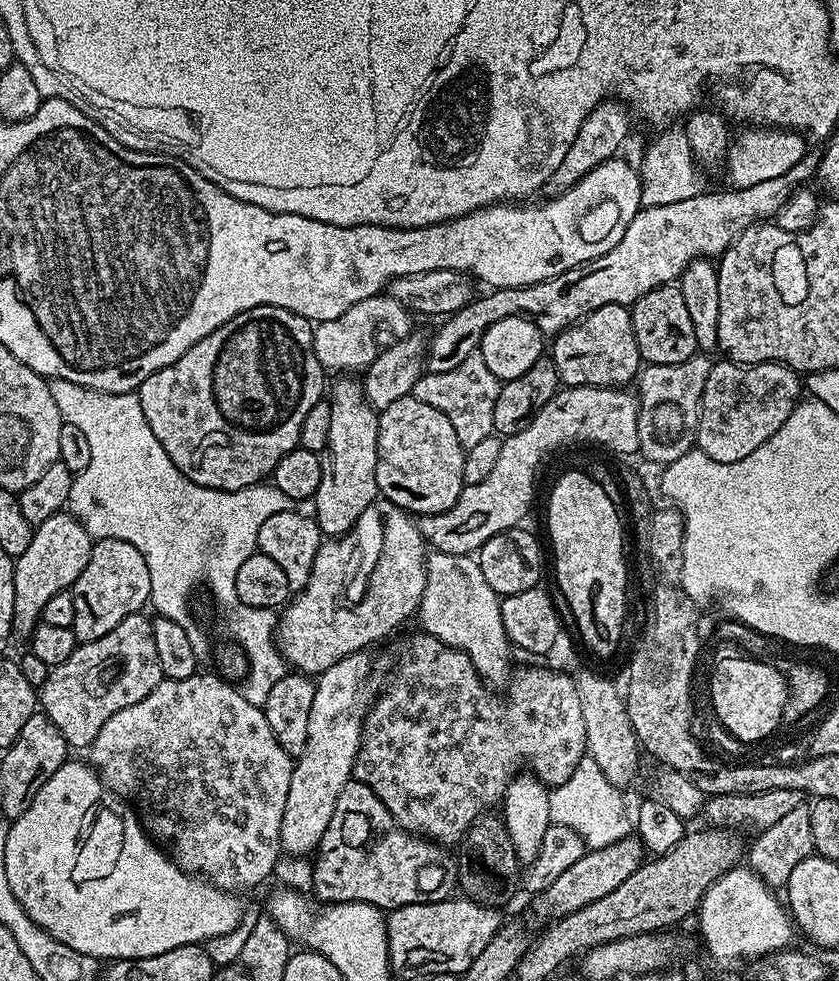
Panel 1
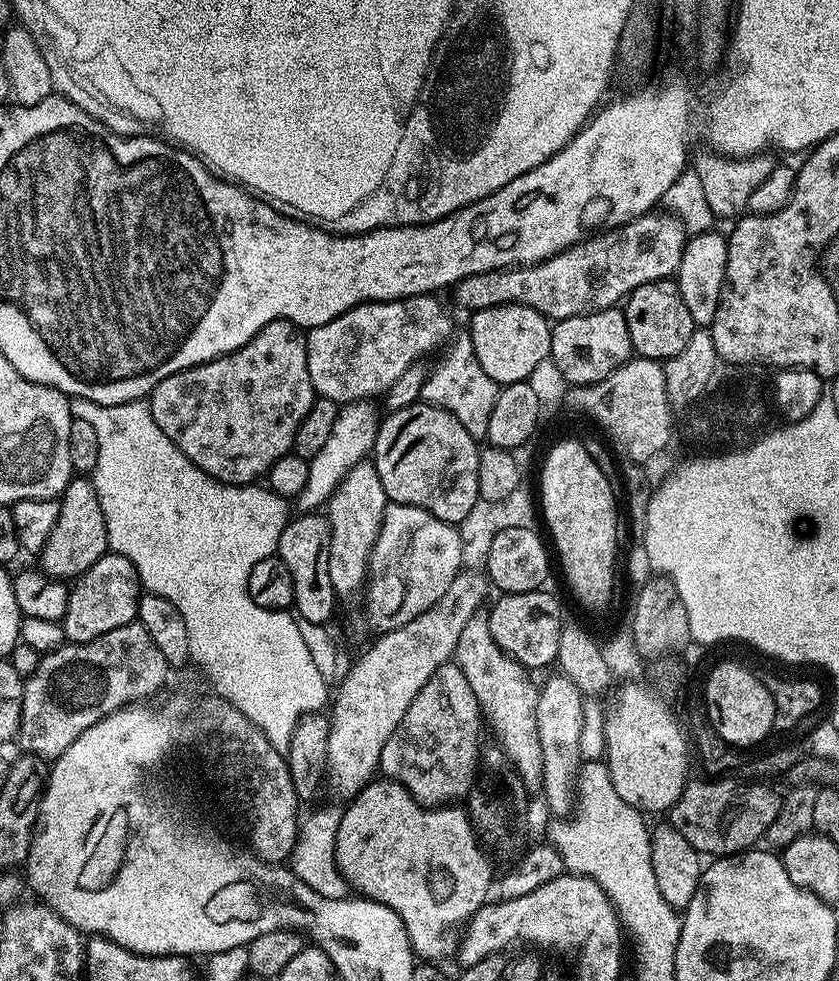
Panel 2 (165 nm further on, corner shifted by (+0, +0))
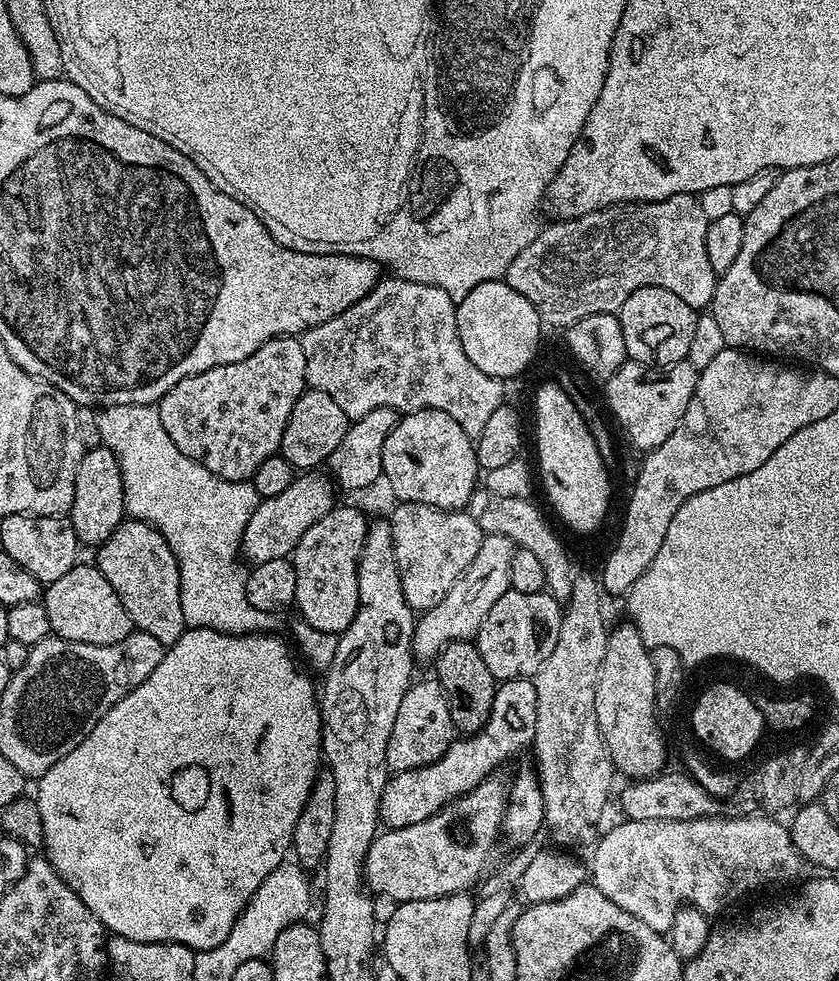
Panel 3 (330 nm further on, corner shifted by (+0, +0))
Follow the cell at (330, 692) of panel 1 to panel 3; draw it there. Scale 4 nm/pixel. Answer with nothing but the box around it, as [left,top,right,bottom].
[412,535,514,661]

